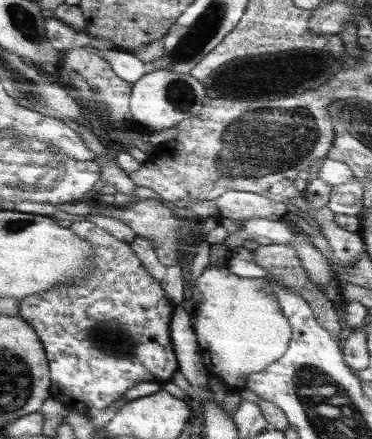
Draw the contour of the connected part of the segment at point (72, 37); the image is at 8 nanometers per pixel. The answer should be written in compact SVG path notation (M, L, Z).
M45 18L46 35L51 44L58 50L71 50L77 47L91 46L93 50L106 51L116 49L114 45L106 40L98 38L92 40L87 33L76 31L63 21Z

